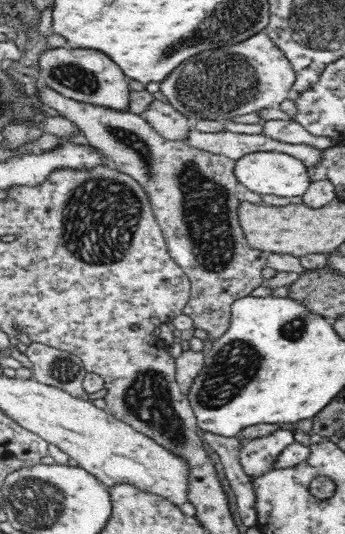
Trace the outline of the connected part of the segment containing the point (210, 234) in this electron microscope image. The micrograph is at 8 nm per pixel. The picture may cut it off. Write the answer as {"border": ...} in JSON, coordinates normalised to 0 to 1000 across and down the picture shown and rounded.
{"border":[[[104,159],[104,185],[116,187],[116,193],[133,199],[151,200],[168,210],[168,215],[209,225],[220,236],[226,236],[229,245],[246,255],[249,266],[261,270],[270,277],[284,281],[284,287],[301,292],[313,307],[322,307],[342,320],[374,328],[388,333],[426,360],[432,376],[438,382],[438,391],[446,403],[452,403],[452,414],[458,421],[475,429],[475,449],[484,459],[487,476],[493,483],[533,507],[533,513],[551,524],[551,560],[545,567],[528,579],[528,588],[557,596],[559,614],[591,618],[603,625],[600,637],[620,642],[649,627],[649,624],[664,616],[670,599],[670,571],[696,560],[699,556],[713,556],[742,541],[762,534],[762,515],[759,507],[774,500],[774,483],[780,476],[771,472],[733,468],[719,461],[716,449],[707,446],[701,429],[696,427],[696,418],[690,410],[690,388],[704,380],[704,376],[719,376],[730,382],[762,382],[759,367],[725,358],[725,354],[704,348],[701,343],[690,341],[684,330],[678,330],[678,300],[646,290],[626,290],[565,275],[545,272],[536,262],[499,264],[472,258],[406,213],[391,213],[377,208],[348,208],[342,204],[319,204],[316,200],[296,200],[293,197],[272,197],[267,193],[238,193],[220,189],[217,185],[197,185],[186,182],[177,174],[145,167],[139,161],[107,161]]]}

